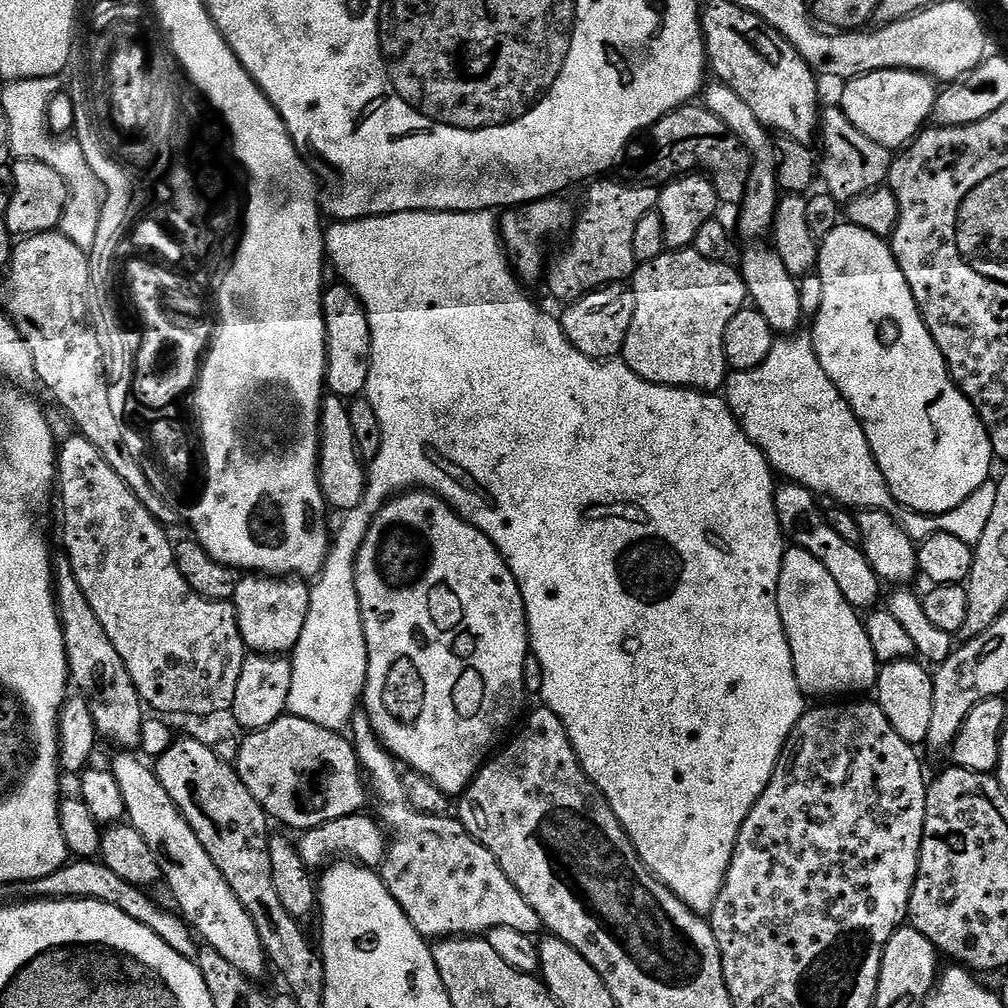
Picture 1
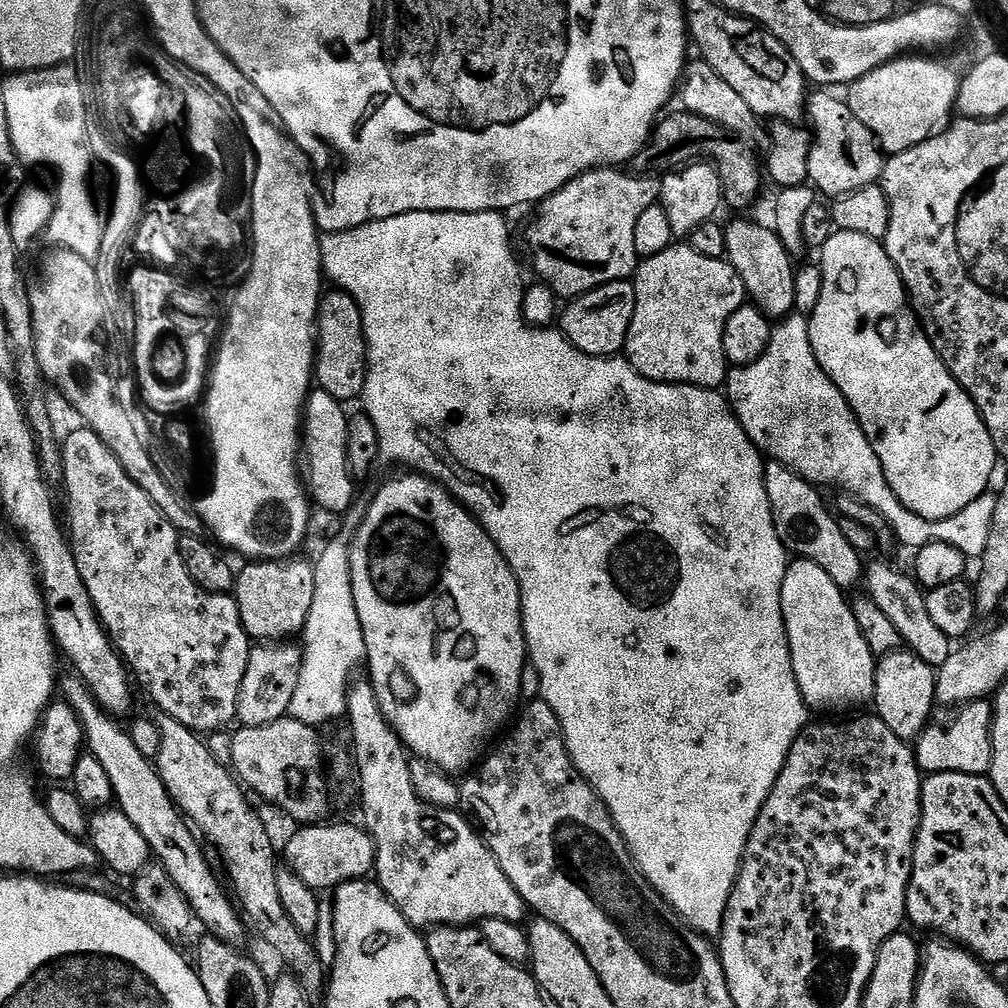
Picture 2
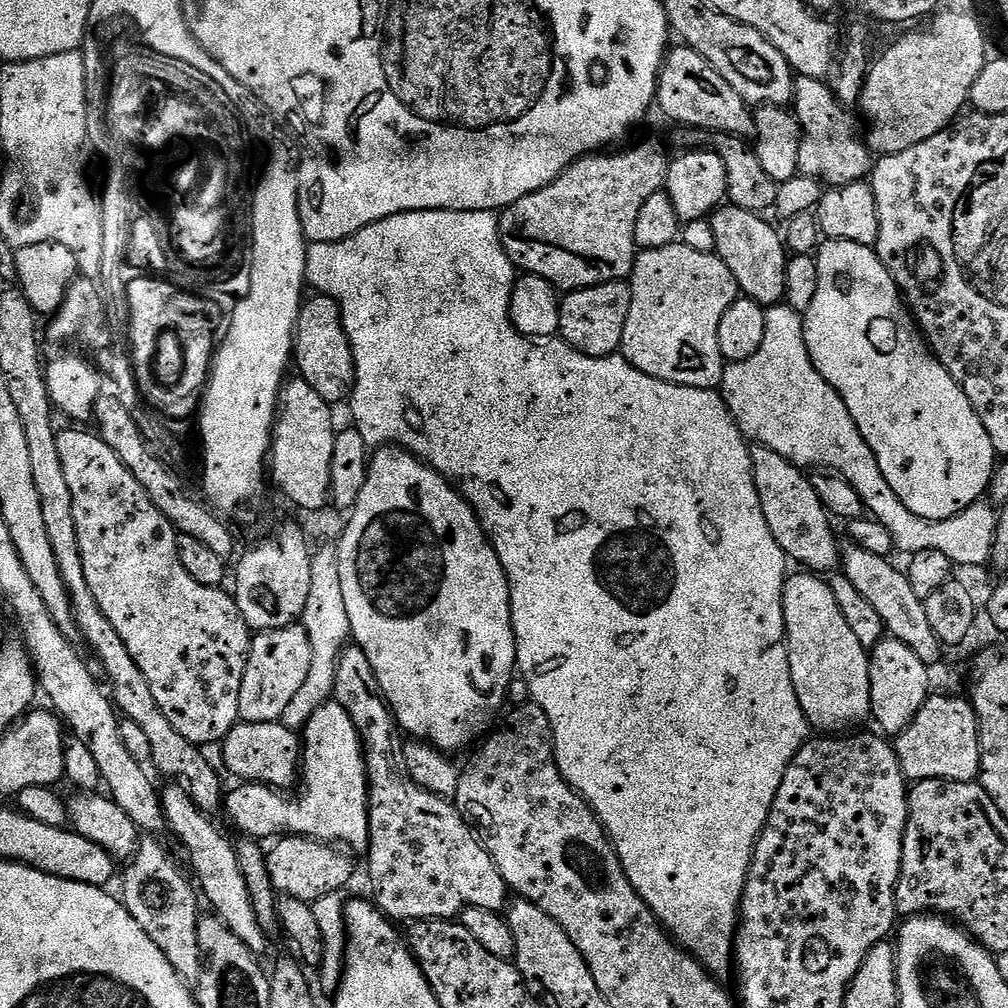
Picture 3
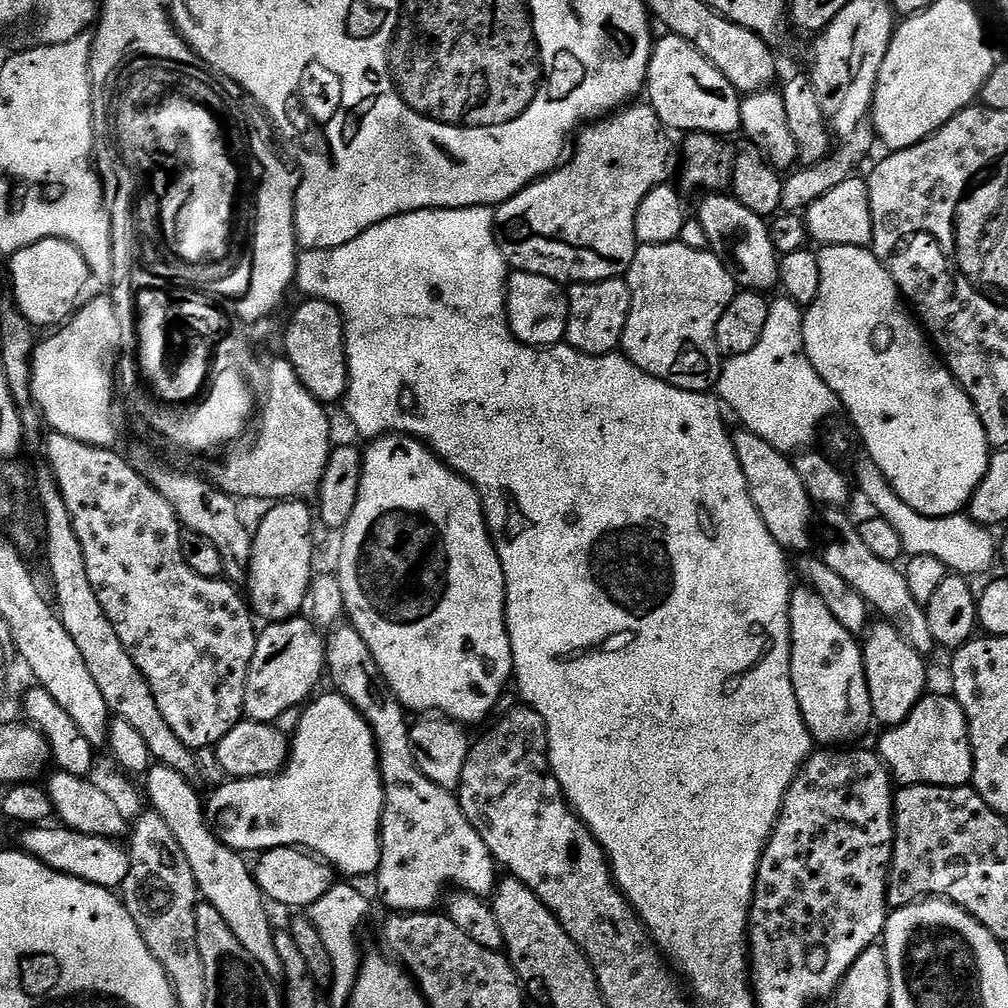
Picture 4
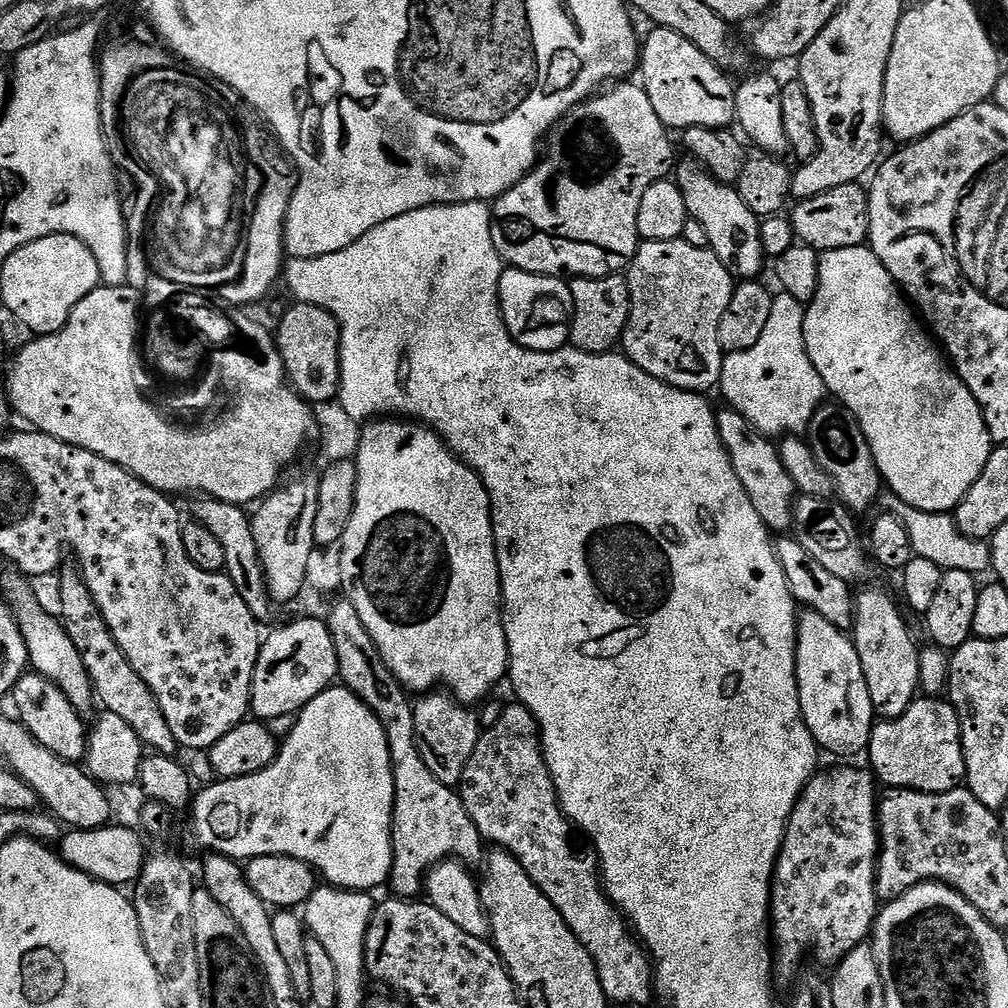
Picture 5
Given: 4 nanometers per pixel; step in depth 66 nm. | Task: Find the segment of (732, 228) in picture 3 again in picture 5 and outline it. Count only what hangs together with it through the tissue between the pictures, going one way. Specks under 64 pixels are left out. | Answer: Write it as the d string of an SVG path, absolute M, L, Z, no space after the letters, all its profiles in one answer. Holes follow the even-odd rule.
M692 158L687 159L681 159L675 165L674 179L676 185L682 190L682 198L686 198L689 217L698 221L706 229L708 247L737 281L756 280L766 263L760 233L761 217L755 216L750 206L742 202L740 193L733 185L719 184L705 170L703 164Z

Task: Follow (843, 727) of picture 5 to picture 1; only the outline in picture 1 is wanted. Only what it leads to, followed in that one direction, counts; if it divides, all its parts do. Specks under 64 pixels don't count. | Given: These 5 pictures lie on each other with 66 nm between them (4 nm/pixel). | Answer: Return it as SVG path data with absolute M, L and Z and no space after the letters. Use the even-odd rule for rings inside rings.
M795 546L789 547L780 557L780 573L778 574L778 614L782 614L782 626L786 630L786 638L790 642L790 654L794 658L794 674L798 678L800 688L804 691L805 697L824 696L820 698L840 698L843 692L860 692L856 694L864 694L867 690L875 689L876 677L878 675L878 665L874 658L874 649L870 646L870 638L864 629L864 620L861 613L857 609L850 606L850 602L846 602L846 598L842 598L842 590L838 590L838 585L834 583L833 576L826 570L826 566L822 566L822 562L818 562L818 558L814 558L814 554L806 554L806 550Z

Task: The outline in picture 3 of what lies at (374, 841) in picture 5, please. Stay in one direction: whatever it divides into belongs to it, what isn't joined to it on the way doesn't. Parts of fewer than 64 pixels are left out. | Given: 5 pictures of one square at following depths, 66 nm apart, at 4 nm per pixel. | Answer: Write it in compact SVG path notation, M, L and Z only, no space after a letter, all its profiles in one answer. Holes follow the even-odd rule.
M335 702L323 704L302 729L302 784L300 800L291 800L283 791L269 788L266 784L241 783L227 793L226 812L232 824L245 837L308 836L312 840L347 846L353 853L368 851L368 771L364 765L364 746L360 735L346 710Z

